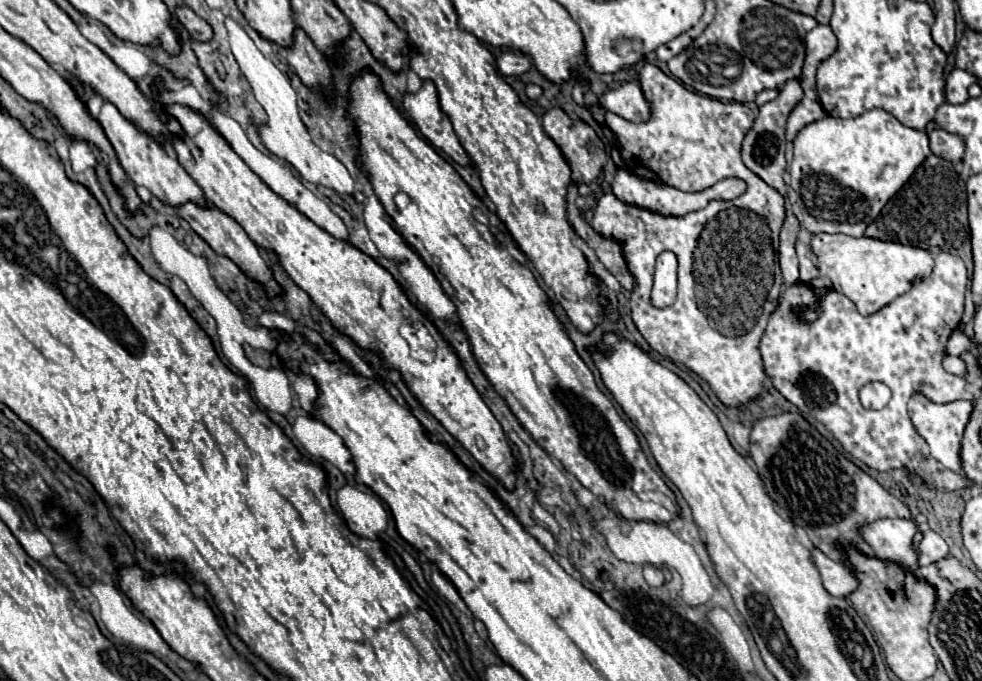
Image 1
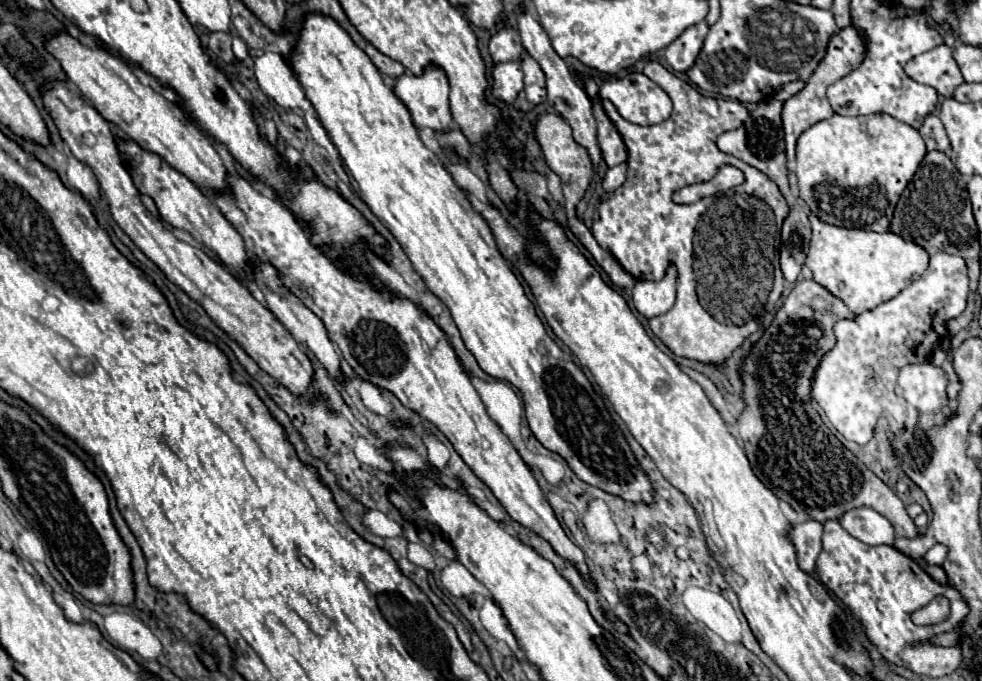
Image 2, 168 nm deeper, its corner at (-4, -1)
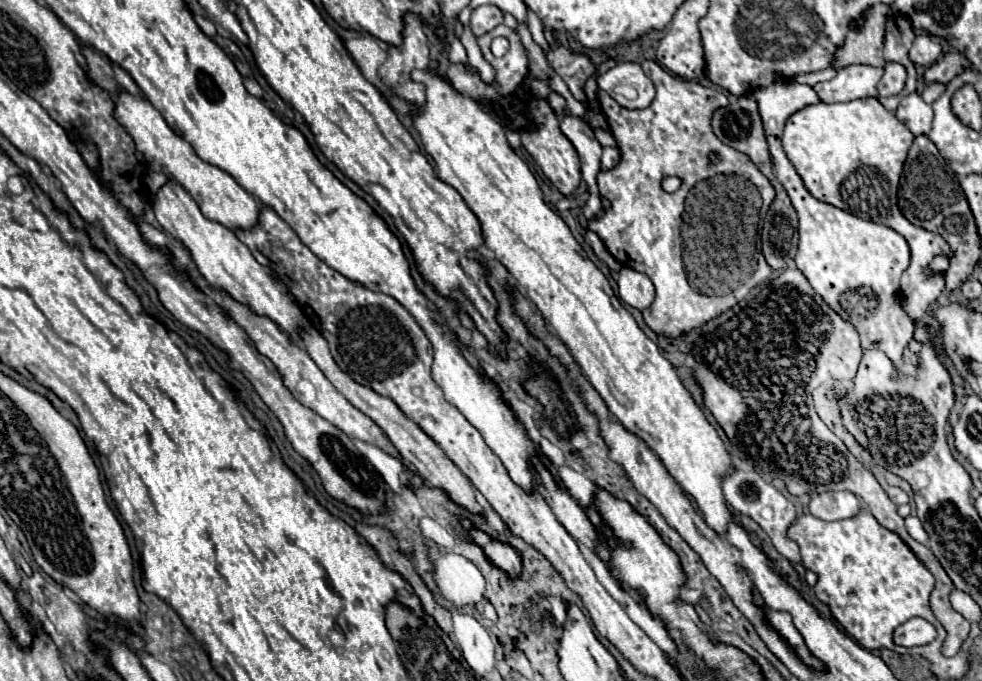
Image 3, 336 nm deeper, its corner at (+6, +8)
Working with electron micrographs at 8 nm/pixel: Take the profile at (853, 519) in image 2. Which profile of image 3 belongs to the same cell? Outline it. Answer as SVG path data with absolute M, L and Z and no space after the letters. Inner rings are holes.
M822 492L812 496L808 508L820 520L842 520L858 514L860 500L852 492Z

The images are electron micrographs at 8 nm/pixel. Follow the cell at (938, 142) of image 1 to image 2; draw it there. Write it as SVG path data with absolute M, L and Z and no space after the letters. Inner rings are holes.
M928 115L920 127L920 135L924 137L928 149L936 149L942 153L950 151L950 139L946 135L946 129L942 121L936 115Z

